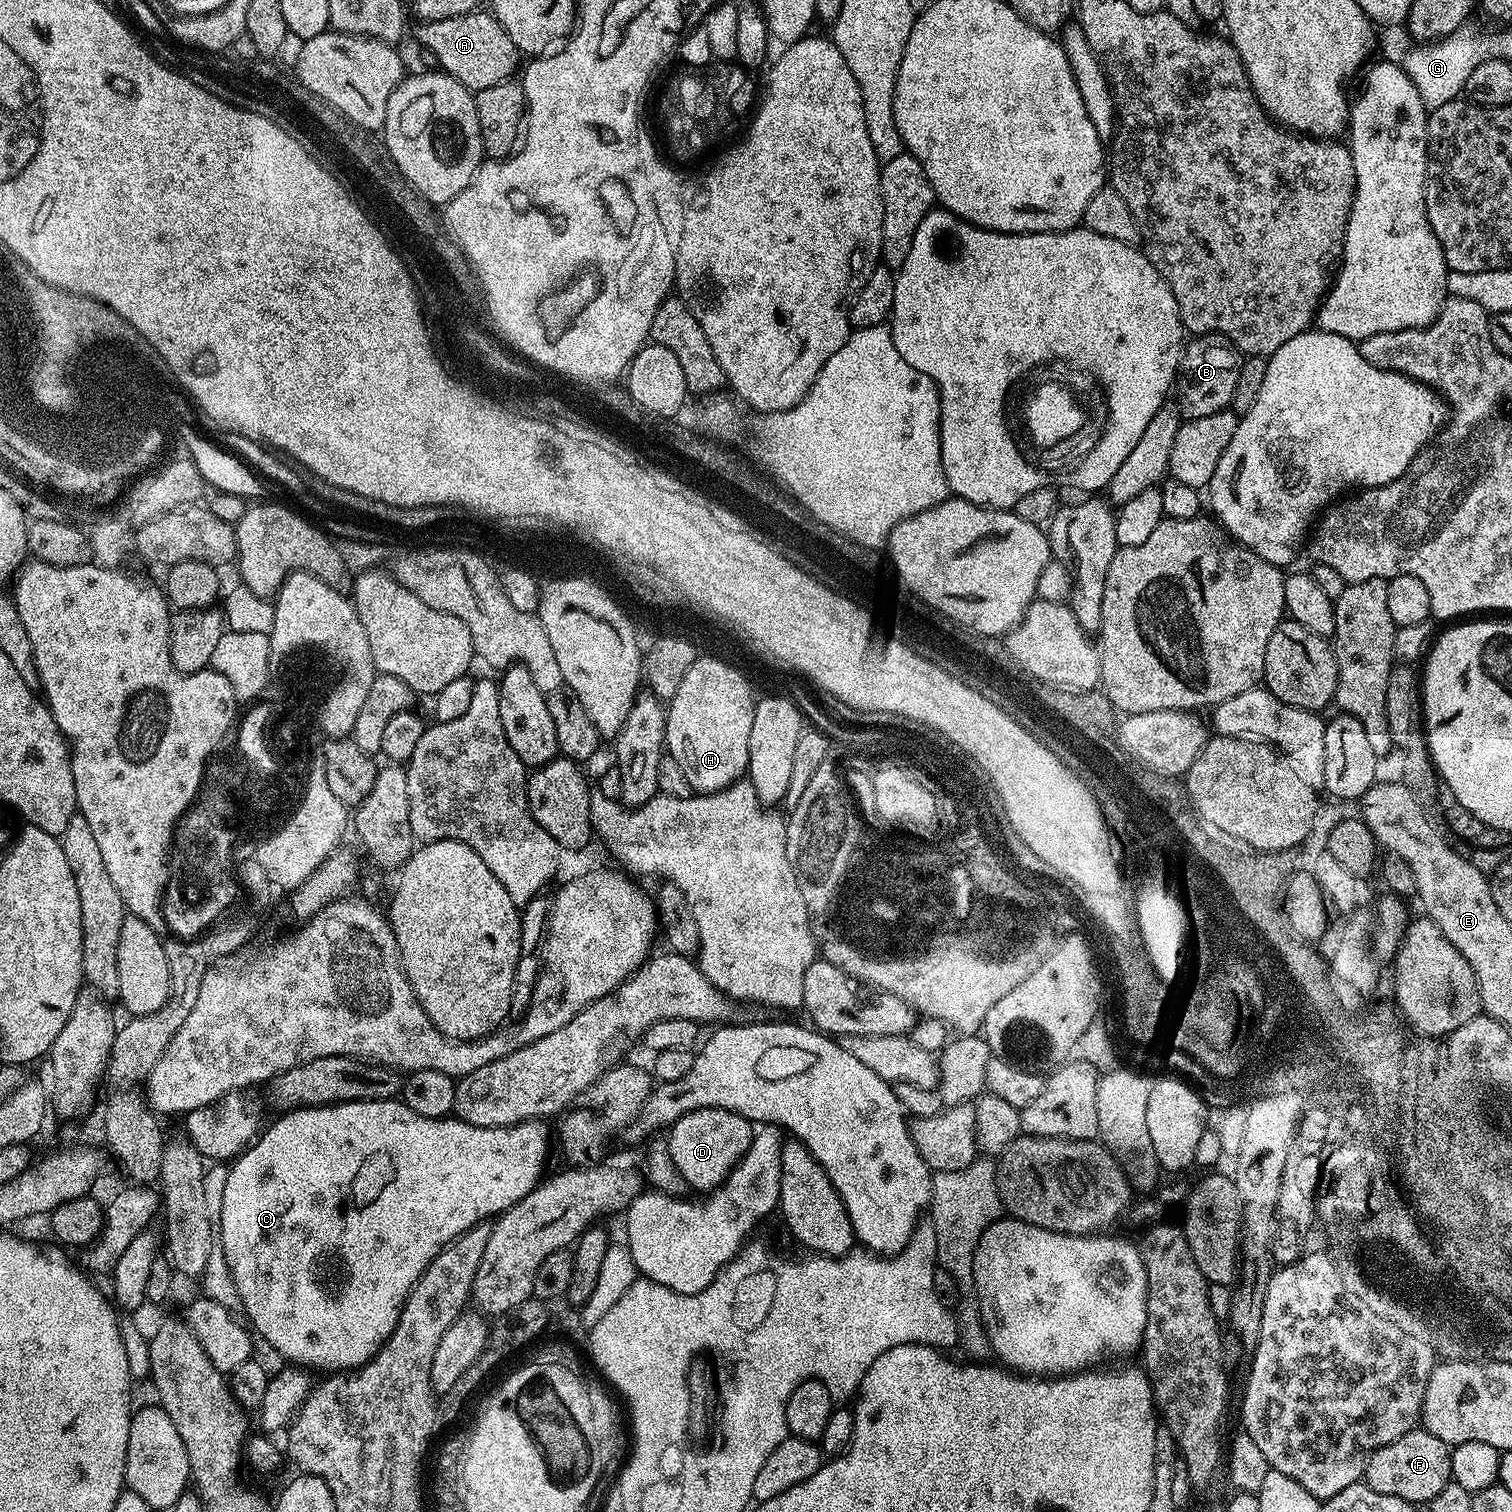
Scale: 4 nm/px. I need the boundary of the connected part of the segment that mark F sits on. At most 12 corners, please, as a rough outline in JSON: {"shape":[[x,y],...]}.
{"shape":[[1417,1426],[1363,1483],[1419,1506],[1451,1481],[1449,1444]]}

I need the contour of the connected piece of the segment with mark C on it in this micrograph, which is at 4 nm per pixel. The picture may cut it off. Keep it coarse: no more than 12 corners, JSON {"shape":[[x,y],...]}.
{"shape":[[295,1108],[231,1161],[243,1315],[340,1374],[451,1240],[538,1187],[544,1120]]}

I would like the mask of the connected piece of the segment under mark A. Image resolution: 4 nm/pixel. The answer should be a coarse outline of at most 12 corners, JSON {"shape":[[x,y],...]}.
{"shape":[[488,10],[416,36],[473,94],[513,79],[522,53]]}

